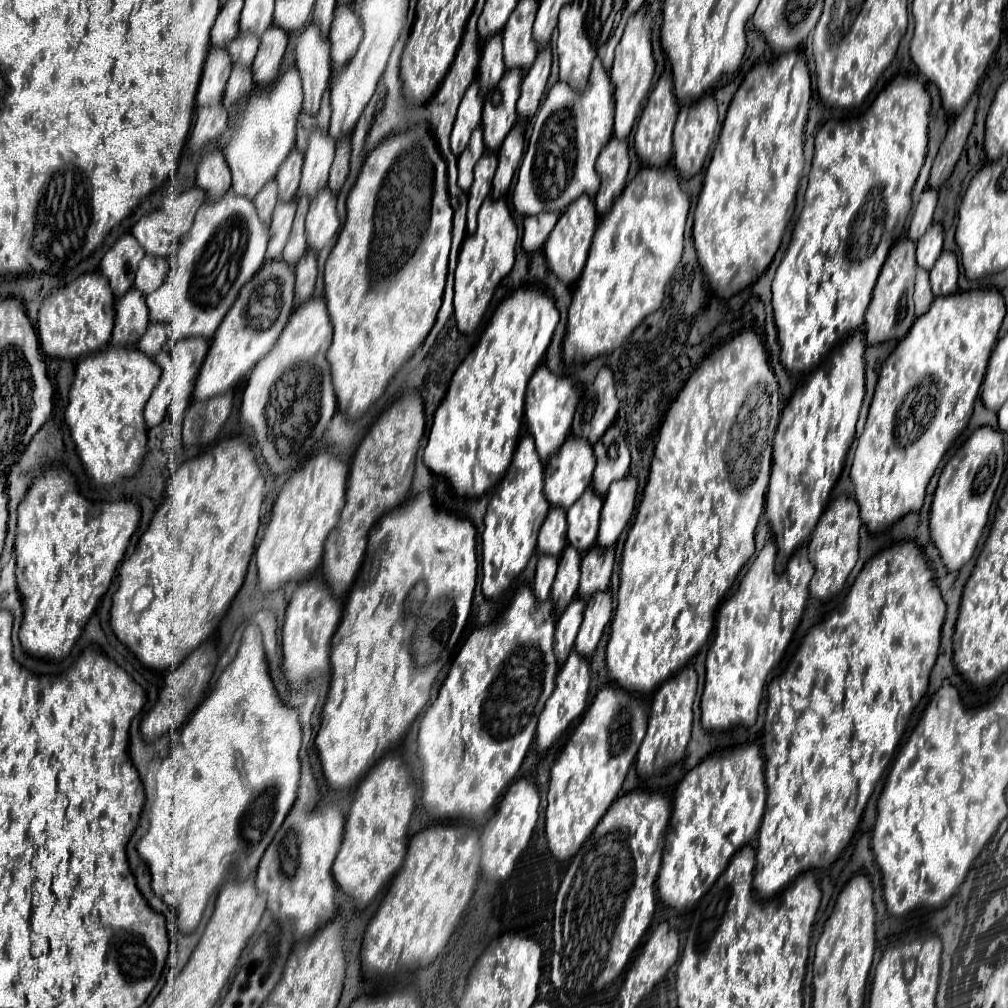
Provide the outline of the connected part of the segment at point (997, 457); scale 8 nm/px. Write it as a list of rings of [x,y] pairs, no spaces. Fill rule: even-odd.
[[[984,425],[978,431],[974,431],[974,435],[964,443],[964,447],[960,447],[956,451],[956,455],[946,463],[936,493],[934,493],[934,501],[932,501],[932,509],[930,509],[930,537],[932,543],[936,545],[936,549],[940,551],[940,559],[946,567],[946,571],[958,571],[962,565],[966,565],[974,551],[976,545],[982,537],[982,531],[988,523],[988,513],[990,513],[990,505],[994,499],[994,493],[998,489],[1000,477],[1004,471],[1004,441],[1002,441],[1002,433]]]

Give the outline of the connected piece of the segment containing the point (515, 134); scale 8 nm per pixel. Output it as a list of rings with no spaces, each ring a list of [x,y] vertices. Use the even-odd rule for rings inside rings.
[[[516,125],[504,145],[502,145],[502,151],[498,151],[498,169],[496,169],[496,175],[494,175],[494,187],[492,187],[492,197],[494,199],[500,199],[504,197],[504,193],[508,191],[510,183],[512,183],[512,177],[520,165],[520,159],[522,159],[522,151],[524,151],[524,127],[522,125]]]

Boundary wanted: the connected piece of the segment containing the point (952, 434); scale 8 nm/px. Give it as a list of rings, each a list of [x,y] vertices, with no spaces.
[[[976,289],[936,297],[934,305],[918,317],[910,333],[898,343],[880,371],[876,393],[870,405],[864,433],[860,435],[856,457],[850,469],[860,517],[870,533],[880,533],[910,511],[920,511],[926,487],[952,441],[966,429],[976,395],[984,381],[988,357],[996,345],[1006,305],[998,289]]]

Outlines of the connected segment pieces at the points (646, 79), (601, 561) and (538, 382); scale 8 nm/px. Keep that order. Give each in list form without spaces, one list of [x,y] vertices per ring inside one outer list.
[[[646,5],[642,7],[626,25],[624,37],[618,43],[616,57],[614,57],[614,67],[610,71],[612,75],[612,85],[614,85],[614,107],[616,107],[616,123],[614,123],[614,135],[624,141],[628,139],[634,121],[642,109],[642,103],[652,87],[652,77],[654,77],[654,57],[652,57],[652,43],[650,43],[650,31],[652,23],[658,15],[660,5]]]
[[[594,547],[582,557],[582,577],[578,585],[578,597],[590,599],[598,591],[606,591],[612,575],[614,551]]]
[[[542,367],[530,379],[530,385],[526,391],[526,425],[528,425],[530,435],[536,441],[536,449],[544,463],[554,453],[558,453],[558,449],[566,441],[576,405],[578,405],[578,393],[570,377],[558,377],[548,367]]]

